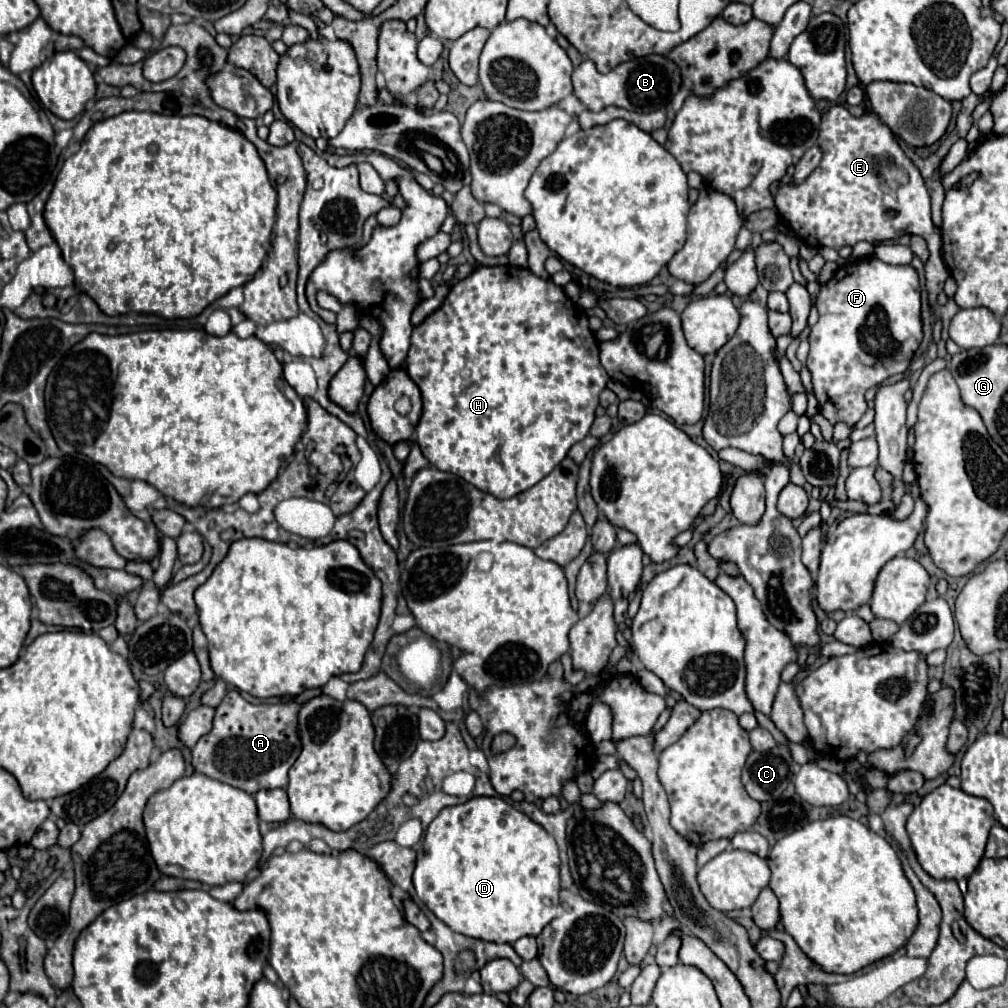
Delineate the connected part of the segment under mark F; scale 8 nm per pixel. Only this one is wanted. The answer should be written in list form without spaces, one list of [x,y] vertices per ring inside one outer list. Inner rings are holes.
[[[866,258],[858,264],[846,264],[840,266],[838,272],[820,288],[816,308],[820,312],[820,320],[812,326],[808,338],[810,352],[806,368],[812,374],[812,386],[820,406],[820,414],[832,426],[840,422],[854,426],[868,410],[866,391],[894,374],[904,374],[922,342],[918,274],[912,266],[892,266],[876,258]]]

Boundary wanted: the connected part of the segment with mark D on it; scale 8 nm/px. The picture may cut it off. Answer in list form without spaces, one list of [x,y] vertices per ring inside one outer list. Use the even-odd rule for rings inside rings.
[[[474,796],[468,802],[460,806],[450,806],[444,808],[428,826],[424,846],[422,846],[422,856],[416,860],[416,870],[414,870],[414,886],[418,892],[418,898],[442,920],[446,922],[454,932],[460,932],[464,936],[476,938],[476,940],[486,940],[486,942],[516,942],[522,936],[538,936],[542,928],[556,916],[556,906],[558,906],[558,892],[560,892],[560,858],[558,858],[558,846],[556,840],[534,820],[530,820],[524,812],[512,808],[508,802],[502,798],[490,798],[490,796]]]

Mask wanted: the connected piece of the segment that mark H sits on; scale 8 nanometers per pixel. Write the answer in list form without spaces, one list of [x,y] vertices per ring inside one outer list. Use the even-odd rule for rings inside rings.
[[[478,266],[474,272],[456,282],[442,306],[432,312],[422,324],[414,326],[412,332],[412,346],[406,360],[408,376],[416,382],[416,386],[422,392],[422,416],[416,424],[416,442],[422,450],[422,454],[428,458],[432,466],[436,466],[442,472],[452,472],[472,486],[476,486],[482,492],[488,492],[496,498],[512,498],[534,484],[538,484],[544,476],[548,476],[568,454],[568,450],[584,440],[584,436],[590,432],[590,426],[594,422],[594,410],[598,406],[598,396],[606,388],[608,374],[600,364],[598,358],[598,340],[596,334],[588,326],[586,312],[574,302],[568,300],[564,288],[556,286],[552,280],[544,280],[530,272],[528,268],[516,268],[516,266]]]

